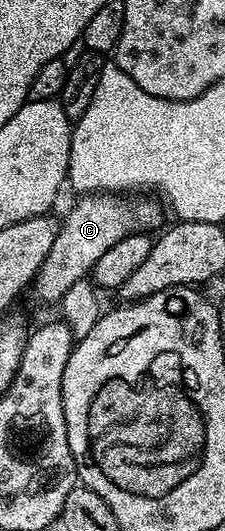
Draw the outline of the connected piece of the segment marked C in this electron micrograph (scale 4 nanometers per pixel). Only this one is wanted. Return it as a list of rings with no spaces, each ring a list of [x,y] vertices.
[[[86,194],[70,208],[66,217],[61,217],[56,242],[48,250],[48,258],[34,275],[29,295],[34,295],[42,304],[57,305],[76,286],[76,282],[87,279],[94,272],[94,264],[108,248],[134,233],[145,233],[162,220],[162,212],[150,200],[134,200],[126,194]]]

